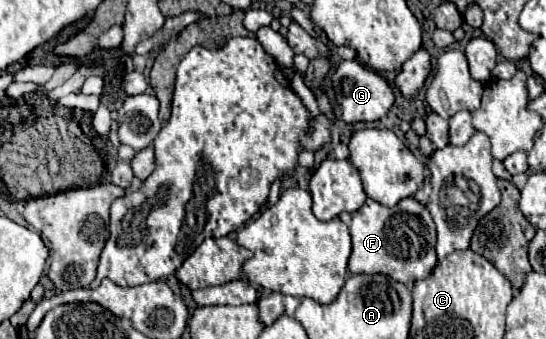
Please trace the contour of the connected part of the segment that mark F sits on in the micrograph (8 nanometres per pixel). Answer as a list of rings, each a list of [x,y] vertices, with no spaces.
[[[368,198],[366,204],[350,214],[350,234],[352,234],[352,256],[348,260],[348,270],[352,274],[386,274],[396,282],[416,282],[430,276],[436,266],[436,226],[426,210],[416,198],[404,198],[394,208],[386,208],[376,200]]]

